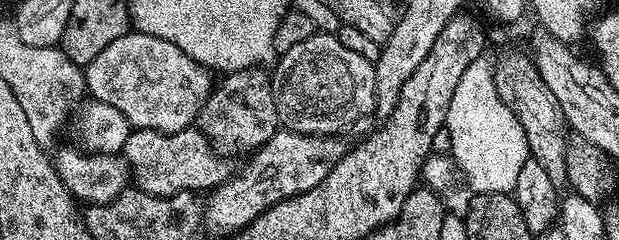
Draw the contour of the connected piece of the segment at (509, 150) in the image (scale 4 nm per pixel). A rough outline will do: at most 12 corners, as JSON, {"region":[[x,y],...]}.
{"region":[[474,59],[444,120],[471,192],[511,194],[526,134]]}

